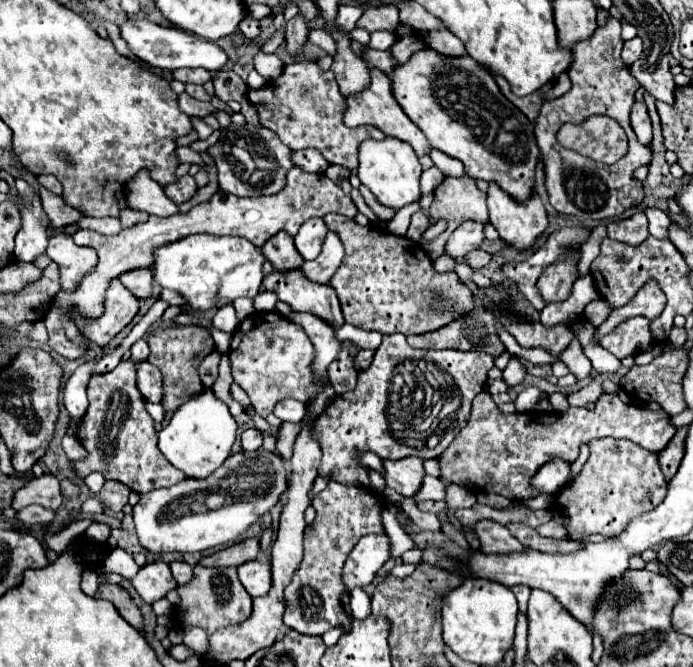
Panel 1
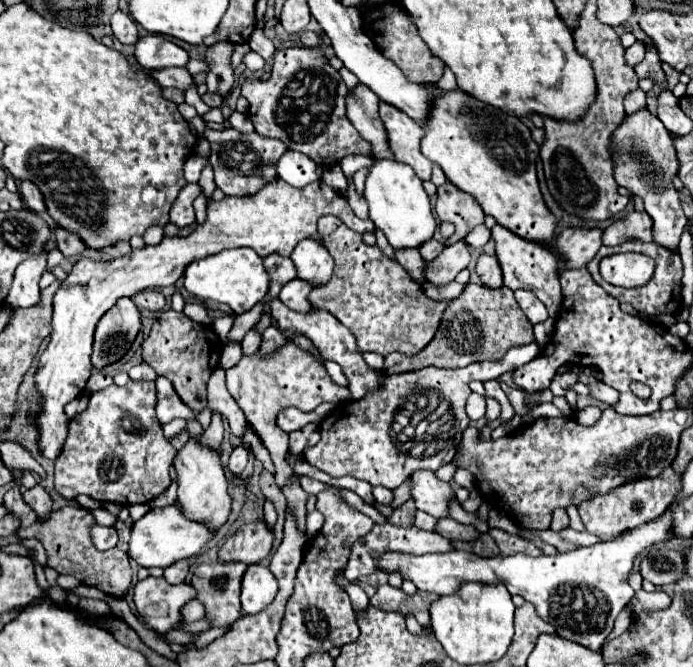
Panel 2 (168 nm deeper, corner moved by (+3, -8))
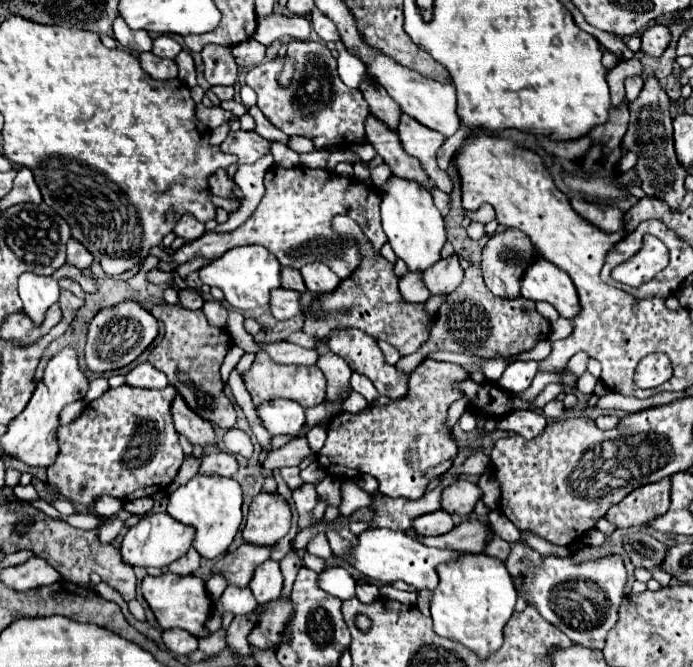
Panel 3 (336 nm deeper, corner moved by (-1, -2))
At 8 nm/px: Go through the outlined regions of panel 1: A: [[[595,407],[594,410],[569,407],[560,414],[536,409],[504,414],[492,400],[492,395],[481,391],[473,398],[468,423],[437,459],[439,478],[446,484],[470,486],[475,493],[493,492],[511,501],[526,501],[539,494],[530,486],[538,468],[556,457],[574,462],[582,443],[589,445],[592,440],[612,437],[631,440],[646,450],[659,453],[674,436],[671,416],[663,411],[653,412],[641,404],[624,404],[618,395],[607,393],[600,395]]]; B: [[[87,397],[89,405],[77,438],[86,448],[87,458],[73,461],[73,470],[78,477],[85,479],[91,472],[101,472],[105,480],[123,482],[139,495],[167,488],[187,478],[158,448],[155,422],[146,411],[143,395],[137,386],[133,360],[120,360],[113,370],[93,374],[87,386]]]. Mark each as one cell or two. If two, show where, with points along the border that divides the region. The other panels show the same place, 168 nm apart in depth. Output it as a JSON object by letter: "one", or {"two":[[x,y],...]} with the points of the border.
{"A":"one","B":"one"}

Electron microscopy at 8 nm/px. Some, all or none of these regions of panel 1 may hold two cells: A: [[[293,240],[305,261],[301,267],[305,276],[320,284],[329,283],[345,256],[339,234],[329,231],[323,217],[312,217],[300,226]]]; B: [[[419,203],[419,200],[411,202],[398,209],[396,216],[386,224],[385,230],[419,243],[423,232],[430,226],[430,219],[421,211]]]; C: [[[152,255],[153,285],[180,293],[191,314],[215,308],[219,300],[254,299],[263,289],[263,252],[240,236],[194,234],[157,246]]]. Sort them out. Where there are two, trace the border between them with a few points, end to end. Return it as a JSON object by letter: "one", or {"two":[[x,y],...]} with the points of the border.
{"A":{"two":[[329,231],[320,246],[319,253],[313,259],[305,261]]},"B":{"two":[[420,211],[417,210],[411,216],[406,235]]},"C":"one"}

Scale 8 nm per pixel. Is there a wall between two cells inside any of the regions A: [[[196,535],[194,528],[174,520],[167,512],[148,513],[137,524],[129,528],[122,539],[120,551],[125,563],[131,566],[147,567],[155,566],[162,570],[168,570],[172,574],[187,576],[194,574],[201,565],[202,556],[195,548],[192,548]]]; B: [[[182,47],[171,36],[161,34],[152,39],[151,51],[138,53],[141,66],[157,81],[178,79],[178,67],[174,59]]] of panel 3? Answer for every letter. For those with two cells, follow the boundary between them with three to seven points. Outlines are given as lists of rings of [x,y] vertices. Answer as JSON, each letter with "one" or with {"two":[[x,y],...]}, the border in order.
{"A":{"two":[[191,546],[184,554],[175,559],[167,569]]},"B":{"two":[[149,51],[154,55],[173,59]]}}

